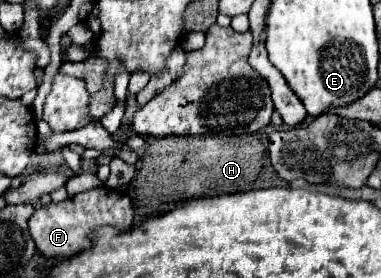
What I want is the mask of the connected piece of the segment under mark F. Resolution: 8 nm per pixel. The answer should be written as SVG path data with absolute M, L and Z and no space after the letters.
M94 188L82 194L76 194L60 204L48 204L38 208L32 218L30 218L30 234L32 240L36 242L36 248L46 256L46 258L72 258L84 250L90 248L92 244L92 232L102 228L102 226L114 226L122 232L126 232L132 226L132 202L126 194L110 190L110 188Z

